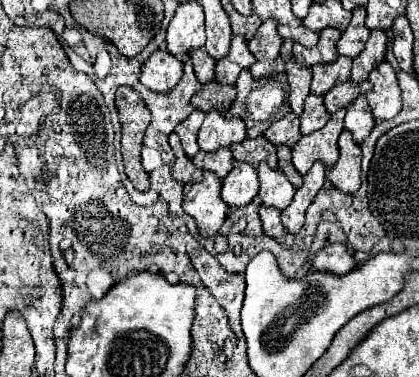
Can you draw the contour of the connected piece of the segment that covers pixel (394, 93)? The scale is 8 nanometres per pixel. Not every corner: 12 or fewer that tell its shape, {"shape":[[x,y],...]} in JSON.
{"shape":[[388,61],[372,69],[366,93],[376,119],[400,111],[400,87]]}

